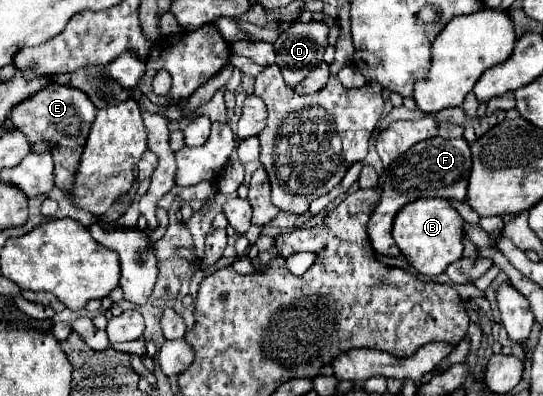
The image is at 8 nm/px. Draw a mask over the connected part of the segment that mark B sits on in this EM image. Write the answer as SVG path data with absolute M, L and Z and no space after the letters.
M418 199L404 205L394 217L392 235L402 255L422 275L440 275L446 267L462 257L462 223L464 219L446 199Z

